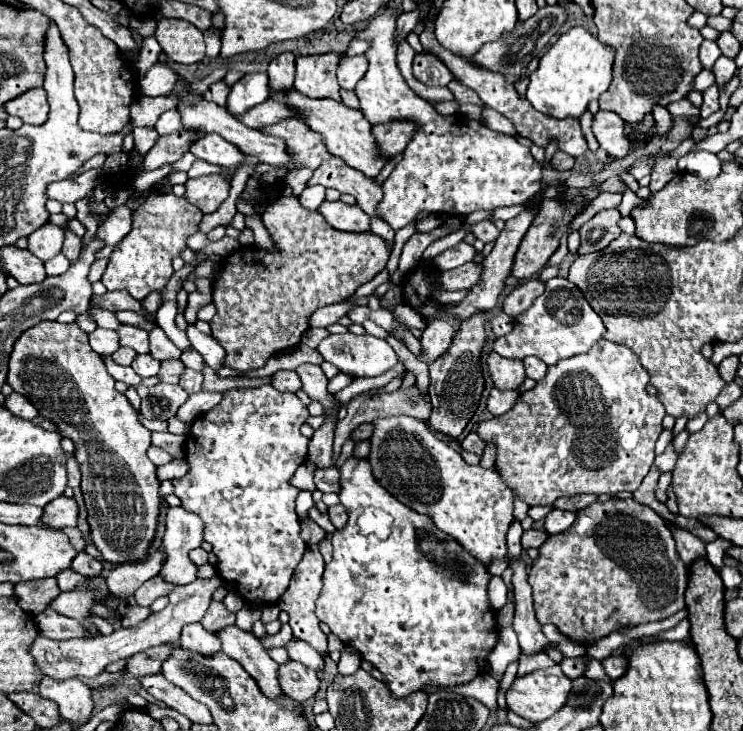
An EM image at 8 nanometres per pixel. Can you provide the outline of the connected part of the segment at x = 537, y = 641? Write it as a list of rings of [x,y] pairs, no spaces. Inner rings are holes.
[[[521,557],[509,559],[509,569],[513,571],[513,587],[515,587],[515,621],[513,629],[519,635],[519,645],[523,653],[537,653],[549,643],[541,633],[541,625],[533,613],[531,585],[527,583],[527,567]]]

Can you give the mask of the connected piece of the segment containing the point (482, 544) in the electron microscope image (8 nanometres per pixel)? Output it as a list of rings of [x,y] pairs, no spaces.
[[[383,417],[375,419],[375,433],[371,437],[371,453],[369,461],[373,465],[375,479],[403,505],[415,509],[417,513],[429,515],[433,523],[451,535],[469,555],[479,559],[485,567],[491,565],[493,559],[503,559],[507,555],[507,531],[513,523],[513,495],[509,487],[503,483],[495,469],[483,469],[467,465],[461,455],[449,447],[443,439],[439,439],[427,423],[413,417]]]

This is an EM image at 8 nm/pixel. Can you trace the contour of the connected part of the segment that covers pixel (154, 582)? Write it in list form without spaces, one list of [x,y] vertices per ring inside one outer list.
[[[157,573],[155,577],[151,577],[149,581],[145,581],[137,591],[135,591],[135,599],[139,605],[149,607],[157,597],[167,597],[175,587],[171,587],[171,583],[163,583],[163,577]]]

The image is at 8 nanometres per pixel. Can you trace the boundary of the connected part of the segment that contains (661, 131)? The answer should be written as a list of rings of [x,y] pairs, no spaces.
[[[655,105],[655,107],[653,107],[653,117],[655,117],[655,125],[651,127],[651,131],[649,131],[649,137],[655,137],[655,135],[665,135],[665,133],[669,133],[673,117],[669,115],[669,111],[667,111],[663,105]]]

